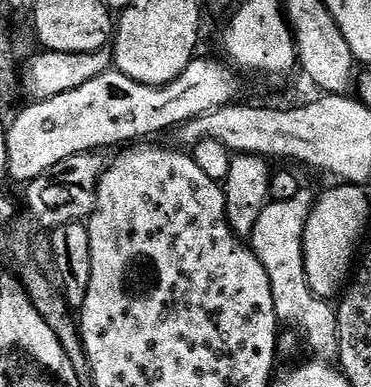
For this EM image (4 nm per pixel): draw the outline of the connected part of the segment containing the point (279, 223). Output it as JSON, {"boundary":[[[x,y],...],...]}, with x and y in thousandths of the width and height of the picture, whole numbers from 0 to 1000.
{"boundary":[[[827,486],[806,488],[790,517],[722,519],[682,589],[671,633],[725,713],[725,744],[736,744],[736,796],[755,835],[792,848],[817,873],[827,871],[827,894],[849,912],[841,917],[852,928],[903,930],[914,920],[908,801],[884,773],[857,770],[833,744],[817,682],[817,602],[841,530],[844,501]]]}

